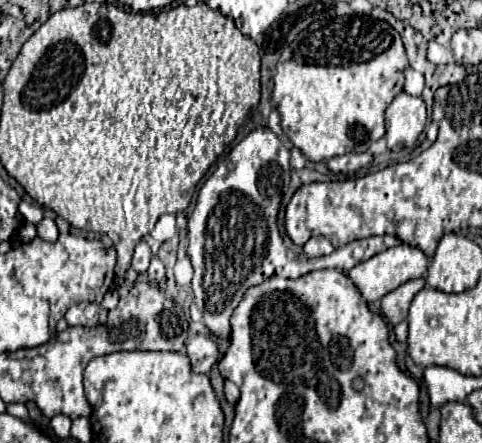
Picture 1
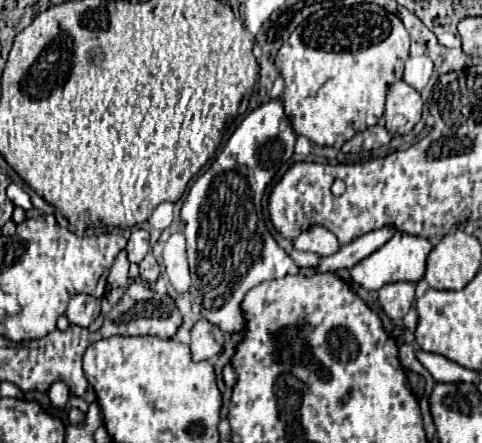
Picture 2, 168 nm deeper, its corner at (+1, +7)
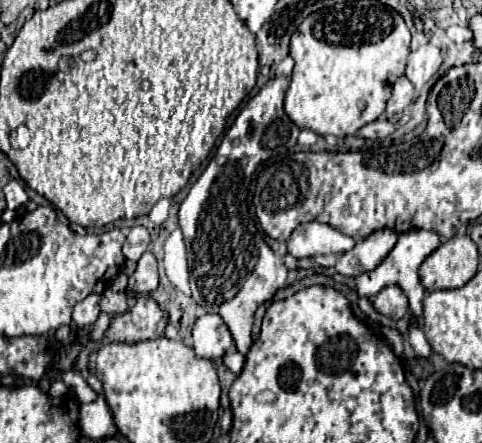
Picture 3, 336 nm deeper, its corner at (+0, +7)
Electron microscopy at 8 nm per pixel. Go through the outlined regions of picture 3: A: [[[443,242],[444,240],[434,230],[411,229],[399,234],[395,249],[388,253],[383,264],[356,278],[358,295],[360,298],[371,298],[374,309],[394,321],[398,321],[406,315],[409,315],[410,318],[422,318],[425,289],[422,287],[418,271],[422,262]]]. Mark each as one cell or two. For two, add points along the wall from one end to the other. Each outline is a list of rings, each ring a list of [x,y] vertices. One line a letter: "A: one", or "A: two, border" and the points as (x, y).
A: two, border (372, 299), (385, 286), (395, 284), (407, 298), (408, 314)

